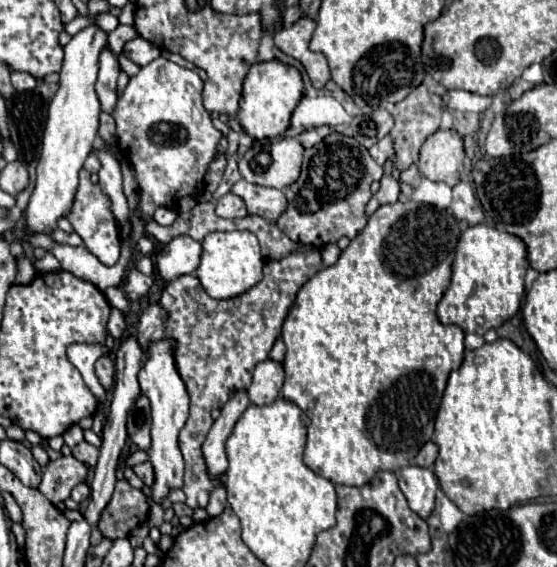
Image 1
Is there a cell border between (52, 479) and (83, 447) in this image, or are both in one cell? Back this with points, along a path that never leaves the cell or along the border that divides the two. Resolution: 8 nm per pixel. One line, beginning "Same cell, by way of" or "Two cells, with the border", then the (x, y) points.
Two cells, with the border (71, 455), (75, 457), (75, 459), (78, 459), (79, 461), (86, 463), (92, 470)

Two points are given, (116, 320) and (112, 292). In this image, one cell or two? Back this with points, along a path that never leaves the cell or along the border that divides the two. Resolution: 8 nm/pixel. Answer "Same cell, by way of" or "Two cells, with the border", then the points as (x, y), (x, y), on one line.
Two cells, with the border (112, 306), (119, 308), (122, 312), (125, 313)

